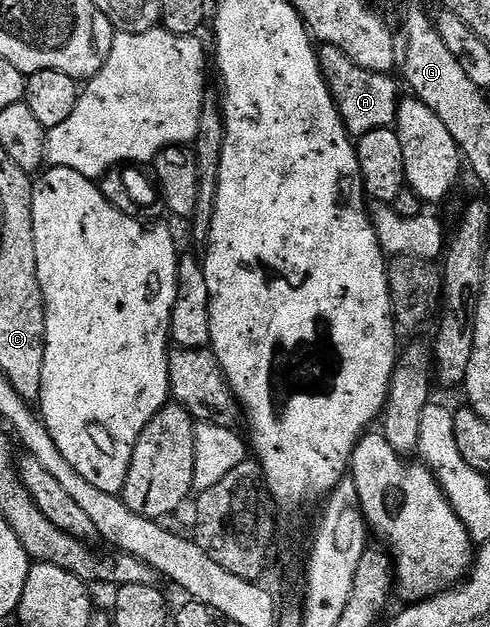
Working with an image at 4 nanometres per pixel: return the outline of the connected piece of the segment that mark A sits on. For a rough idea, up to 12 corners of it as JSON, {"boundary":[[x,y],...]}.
{"boundary":[[337,45],[319,68],[347,133],[391,127],[400,84]]}

